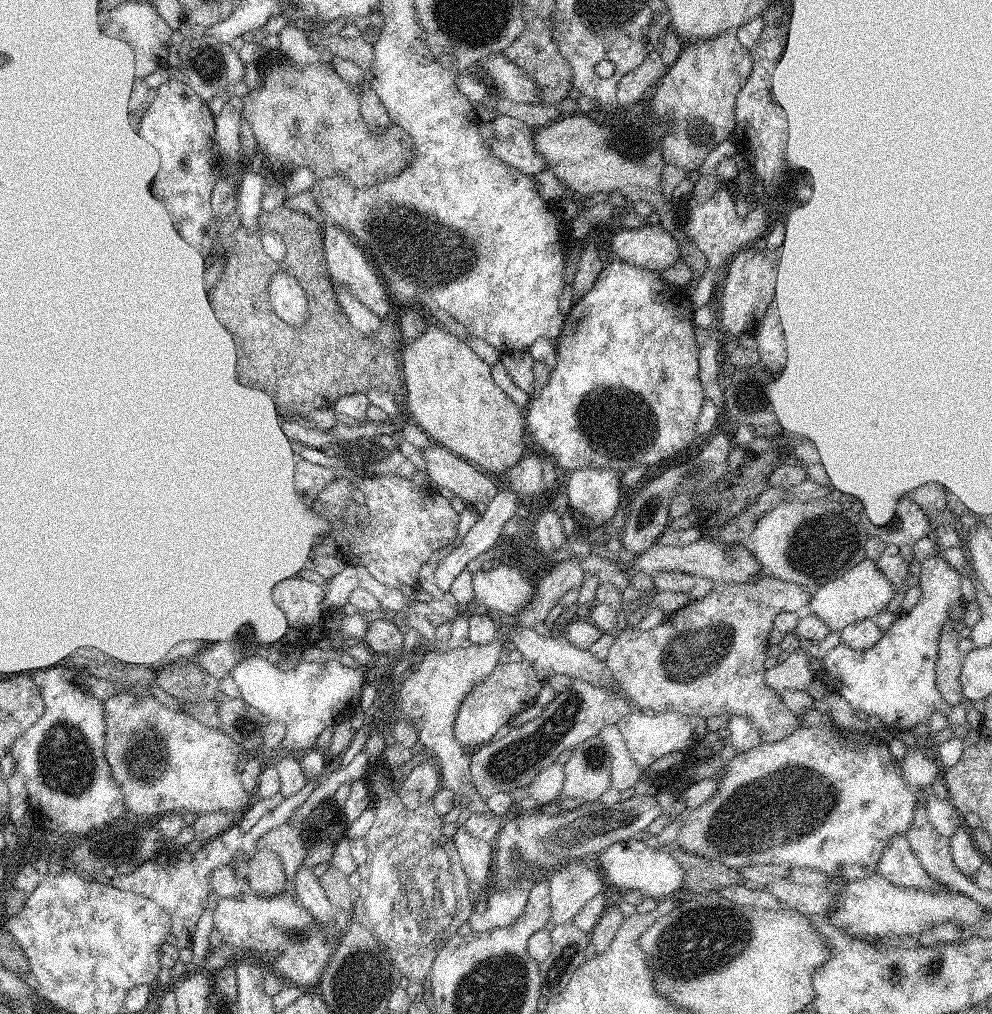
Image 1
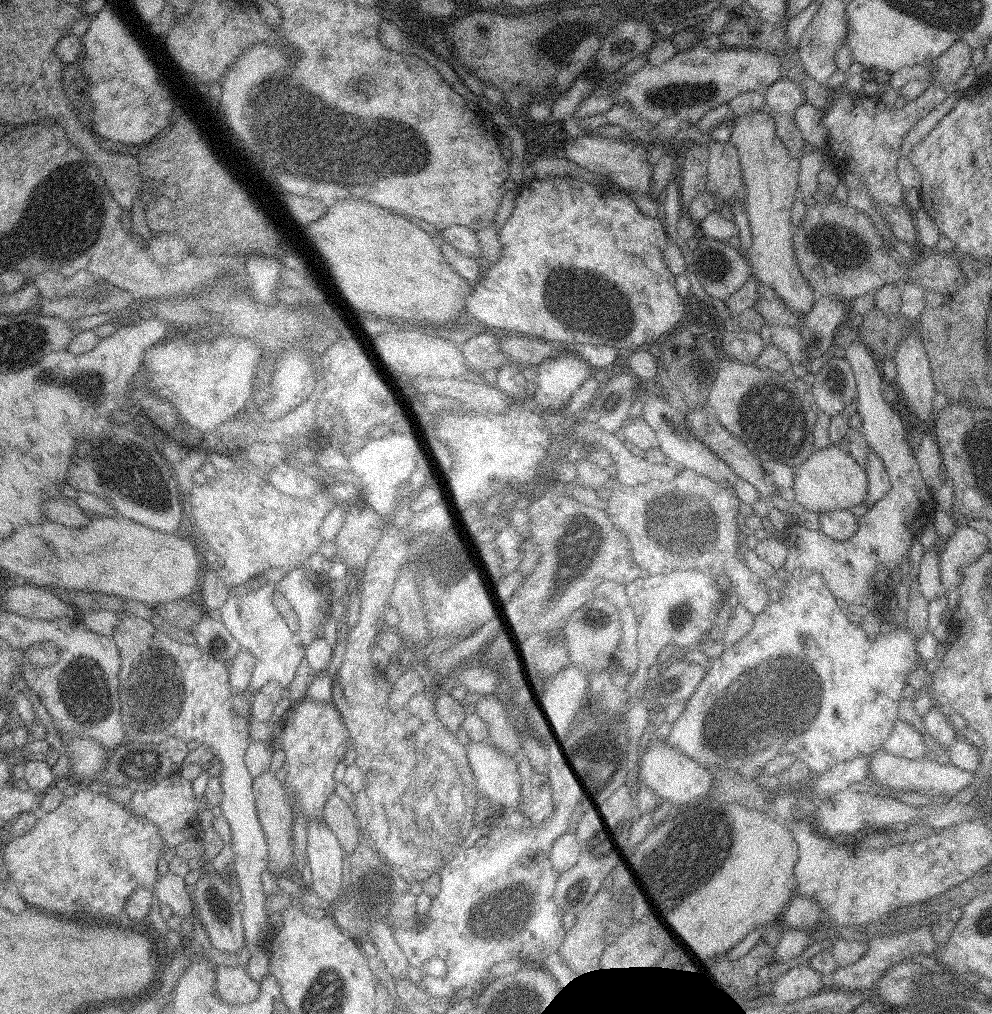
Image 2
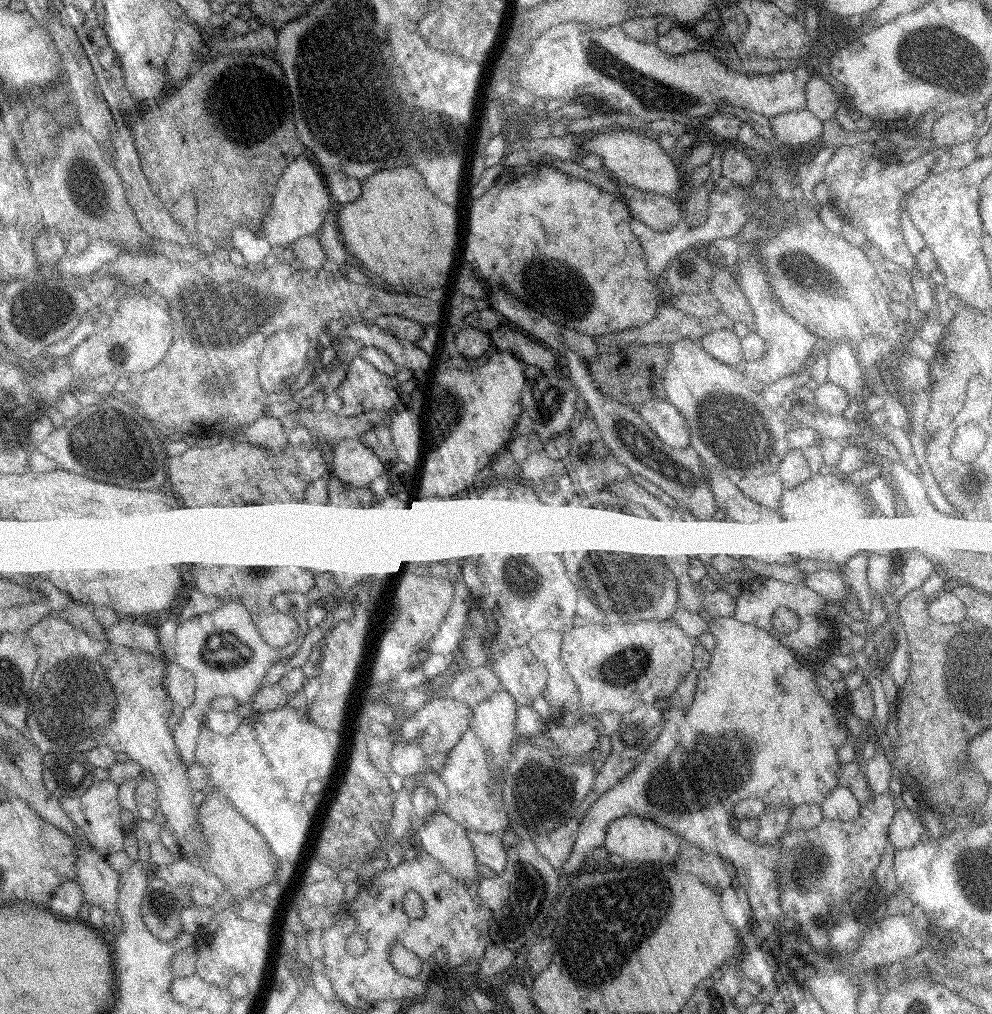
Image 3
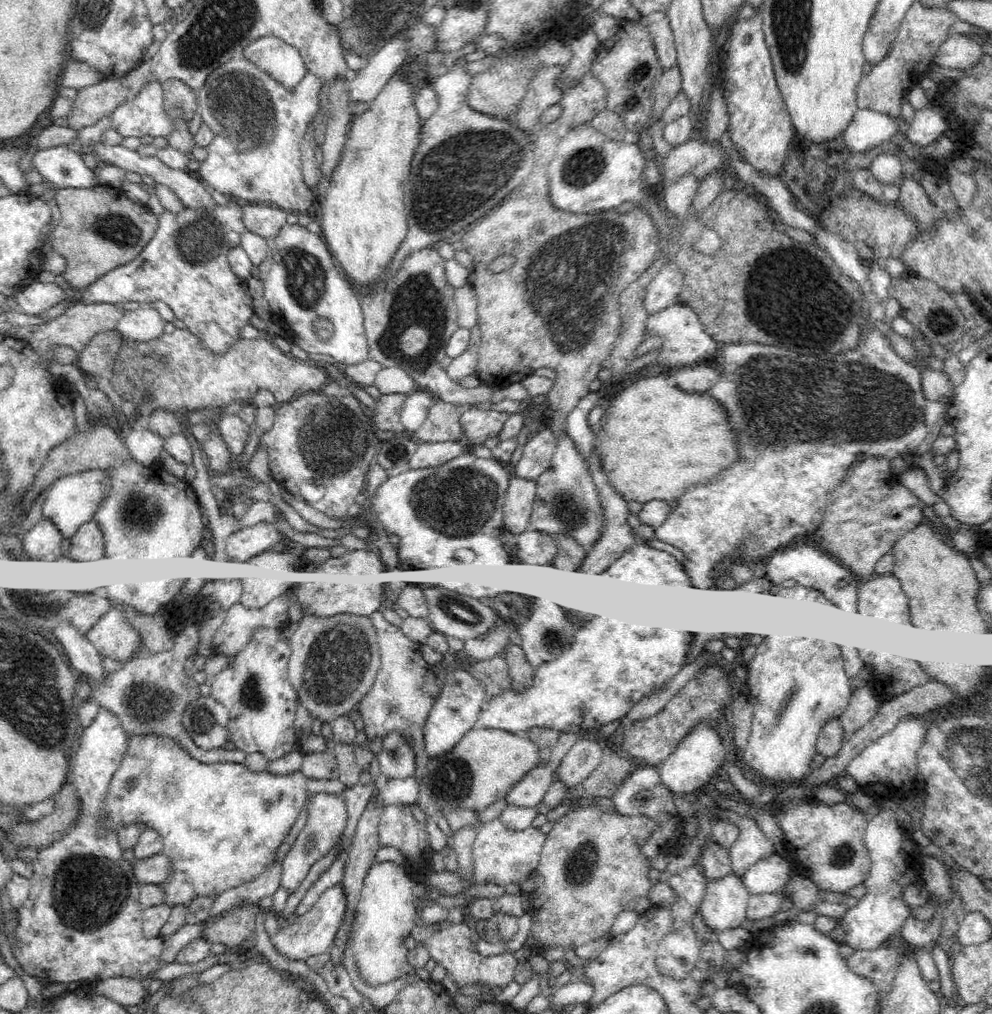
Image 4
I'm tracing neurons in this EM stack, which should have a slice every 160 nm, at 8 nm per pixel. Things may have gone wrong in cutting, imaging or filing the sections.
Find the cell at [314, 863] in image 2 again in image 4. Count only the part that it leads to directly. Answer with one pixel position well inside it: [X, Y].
[36, 298]

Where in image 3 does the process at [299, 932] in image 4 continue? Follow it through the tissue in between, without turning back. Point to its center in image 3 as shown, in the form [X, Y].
[826, 584]

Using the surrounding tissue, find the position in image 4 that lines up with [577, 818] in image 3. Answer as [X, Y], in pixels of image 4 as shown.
[119, 667]

